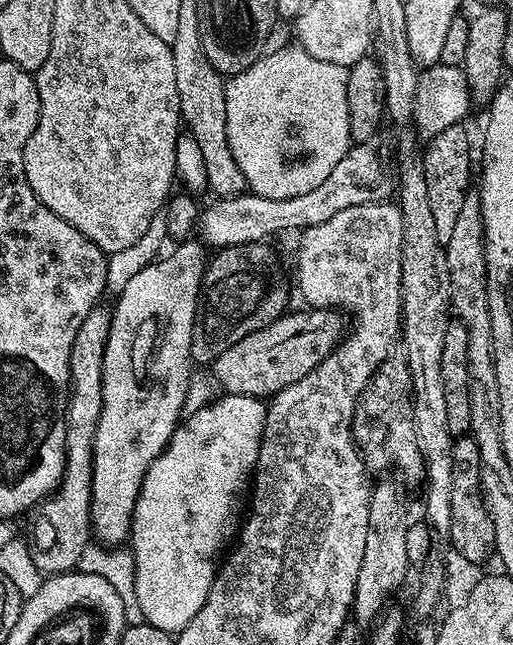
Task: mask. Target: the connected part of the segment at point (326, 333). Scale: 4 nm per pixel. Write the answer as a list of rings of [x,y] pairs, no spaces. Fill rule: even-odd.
[[[309,307],[308,312],[285,311],[270,326],[246,334],[242,342],[234,342],[230,350],[222,350],[210,365],[215,383],[233,396],[271,398],[286,386],[306,378],[340,345],[346,335],[346,320],[337,309]],[[213,372],[213,373],[212,373]],[[216,375],[216,376],[215,376]]]

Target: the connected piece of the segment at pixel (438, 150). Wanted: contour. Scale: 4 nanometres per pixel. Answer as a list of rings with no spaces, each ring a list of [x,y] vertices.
[[[463,123],[454,126],[446,126],[438,135],[431,137],[427,141],[428,149],[424,148],[422,155],[424,158],[424,177],[426,178],[426,191],[430,194],[430,210],[434,213],[434,227],[438,229],[438,242],[448,244],[450,234],[454,231],[458,219],[458,213],[462,207],[462,198],[470,190],[471,182],[474,180],[474,168],[472,172],[472,144],[468,141],[468,132],[464,129]]]

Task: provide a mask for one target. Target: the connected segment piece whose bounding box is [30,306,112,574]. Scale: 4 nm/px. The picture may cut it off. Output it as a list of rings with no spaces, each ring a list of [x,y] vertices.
[[[97,306],[86,314],[86,322],[78,326],[78,334],[74,334],[74,346],[70,350],[70,391],[68,393],[68,406],[66,419],[68,422],[68,437],[66,438],[66,462],[64,463],[64,477],[60,479],[60,485],[56,487],[51,496],[41,500],[34,509],[32,520],[32,556],[41,573],[55,574],[58,572],[70,572],[77,567],[83,551],[90,545],[92,530],[92,447],[94,446],[94,434],[96,423],[102,414],[102,358],[106,354],[106,338],[110,338],[110,326],[112,325],[112,313],[104,306]]]

